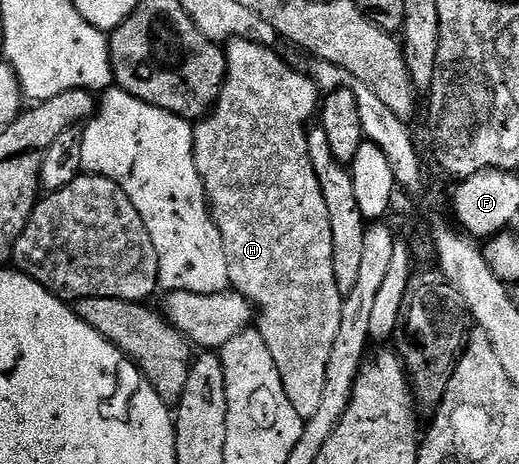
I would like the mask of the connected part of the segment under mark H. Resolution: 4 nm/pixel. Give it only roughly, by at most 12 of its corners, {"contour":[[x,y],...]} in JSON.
{"contour":[[225,47],[194,159],[229,285],[316,416],[344,295],[320,91]]}

